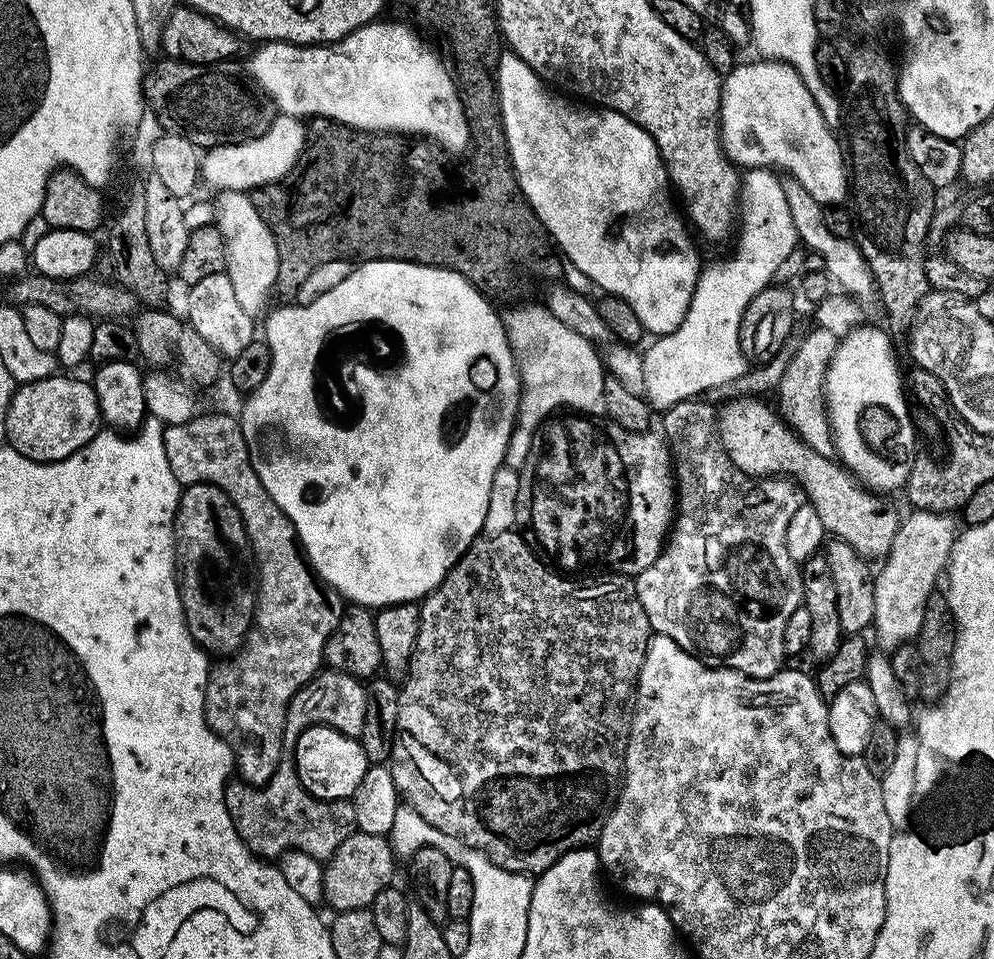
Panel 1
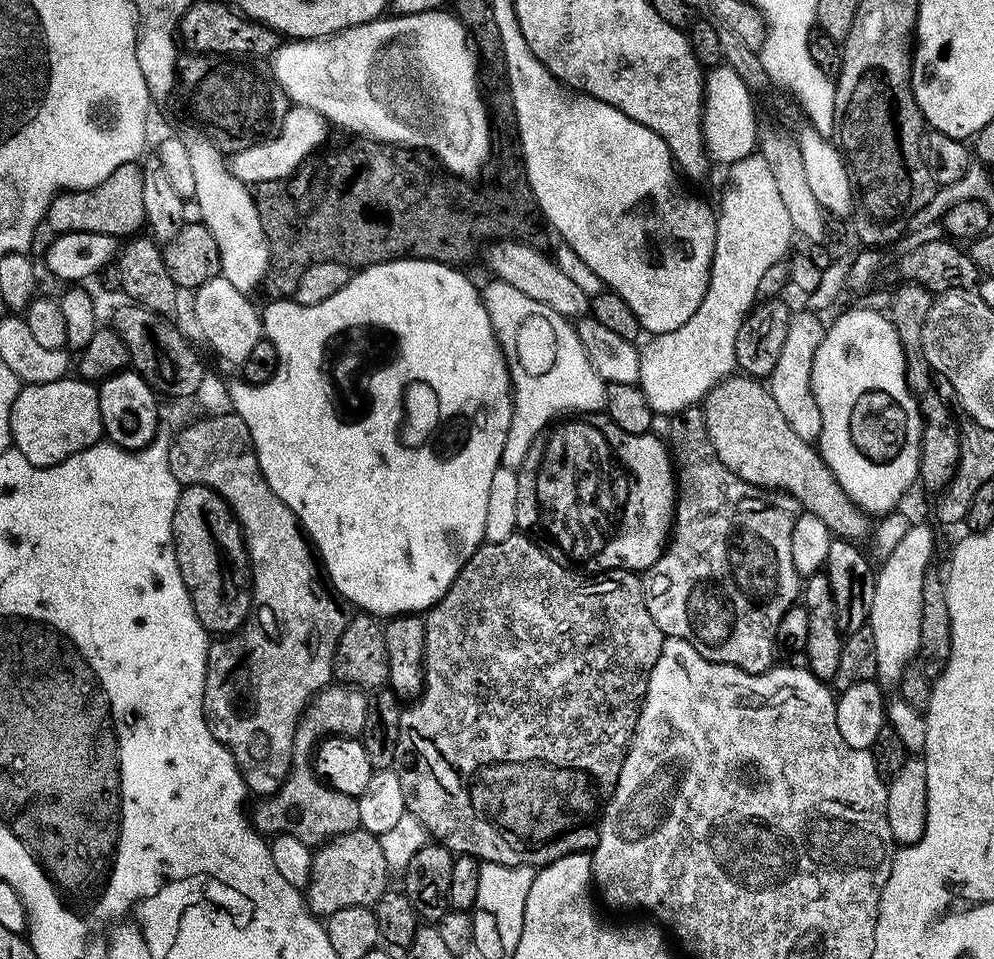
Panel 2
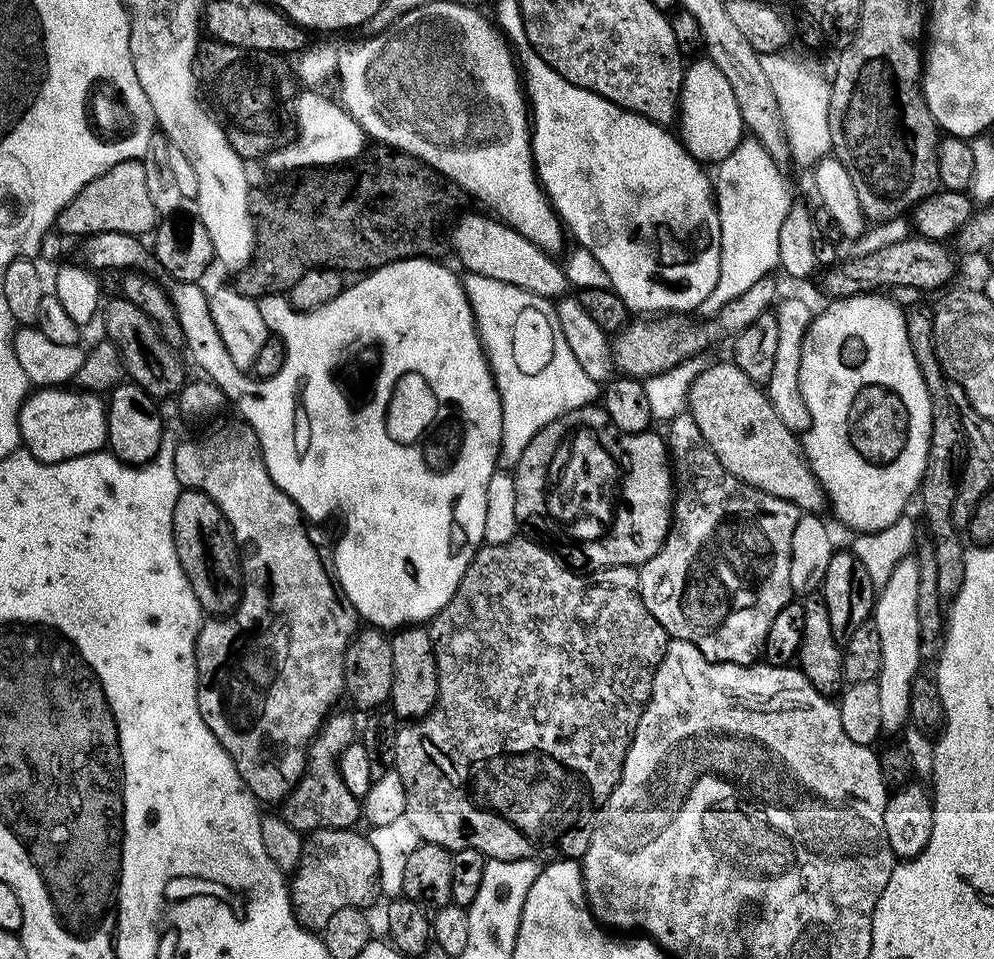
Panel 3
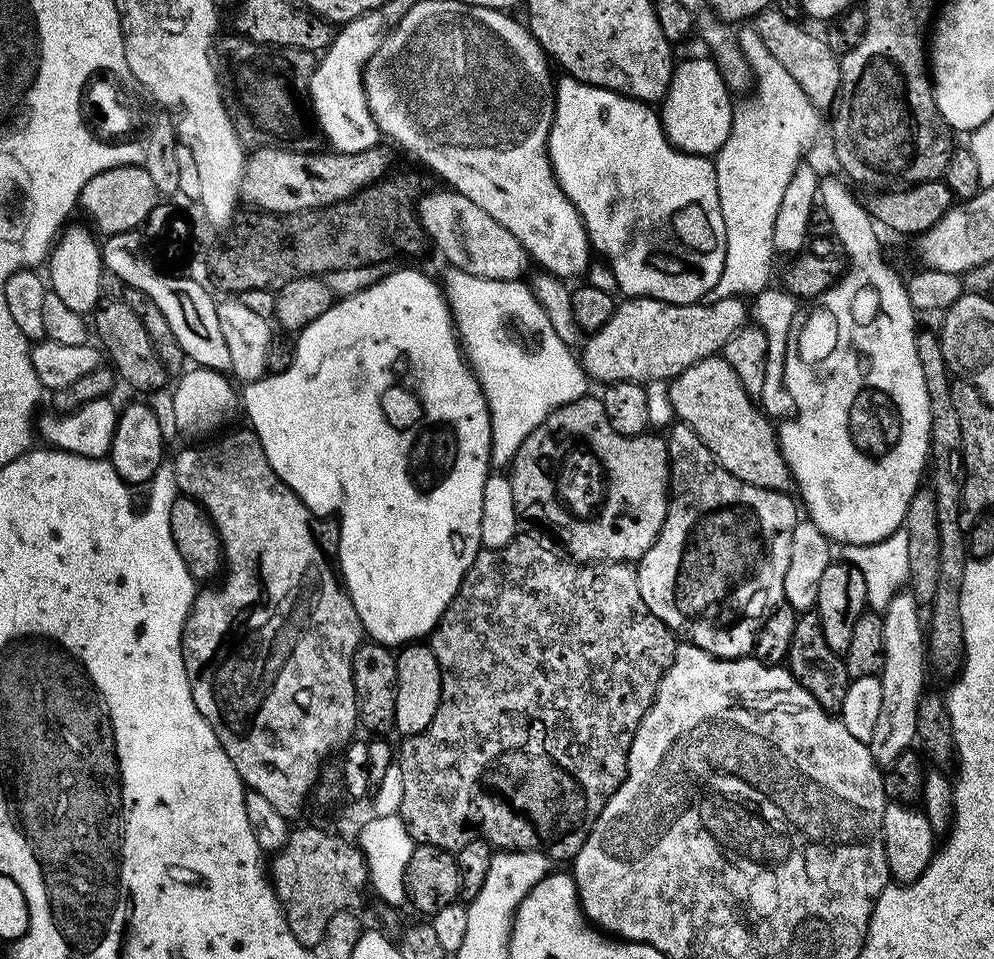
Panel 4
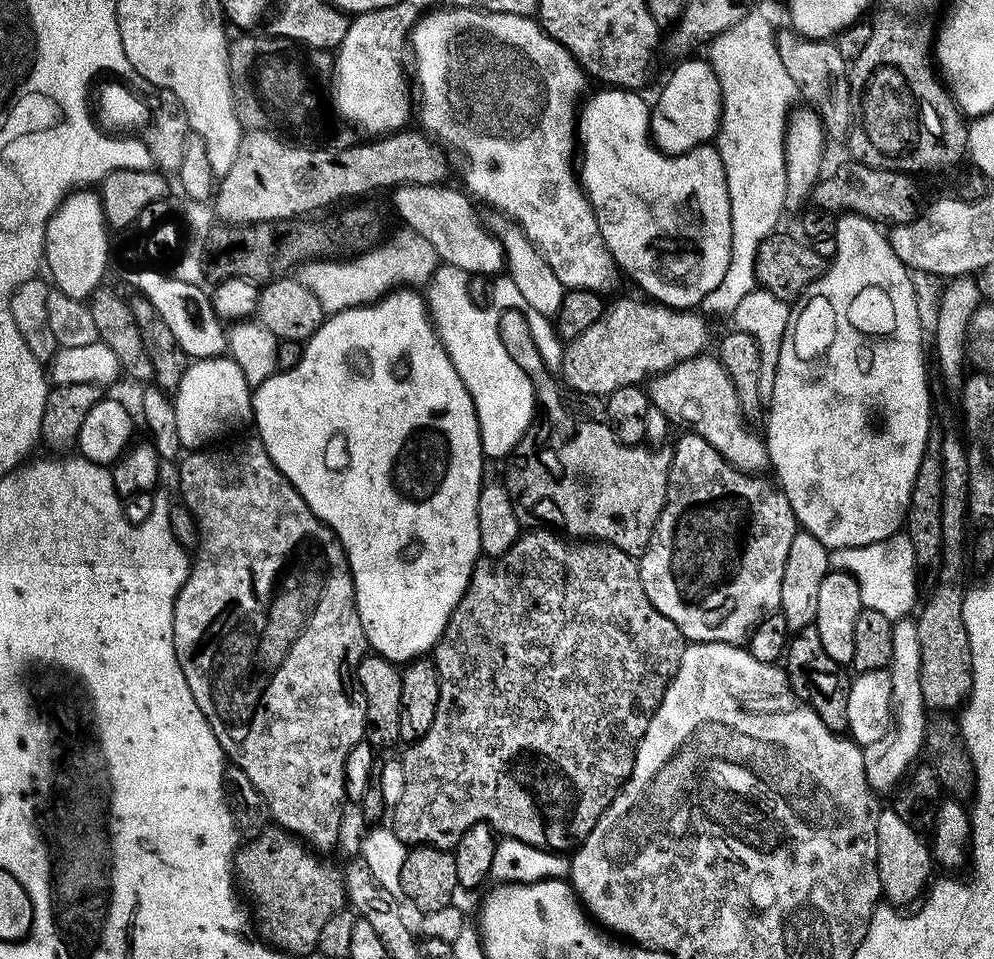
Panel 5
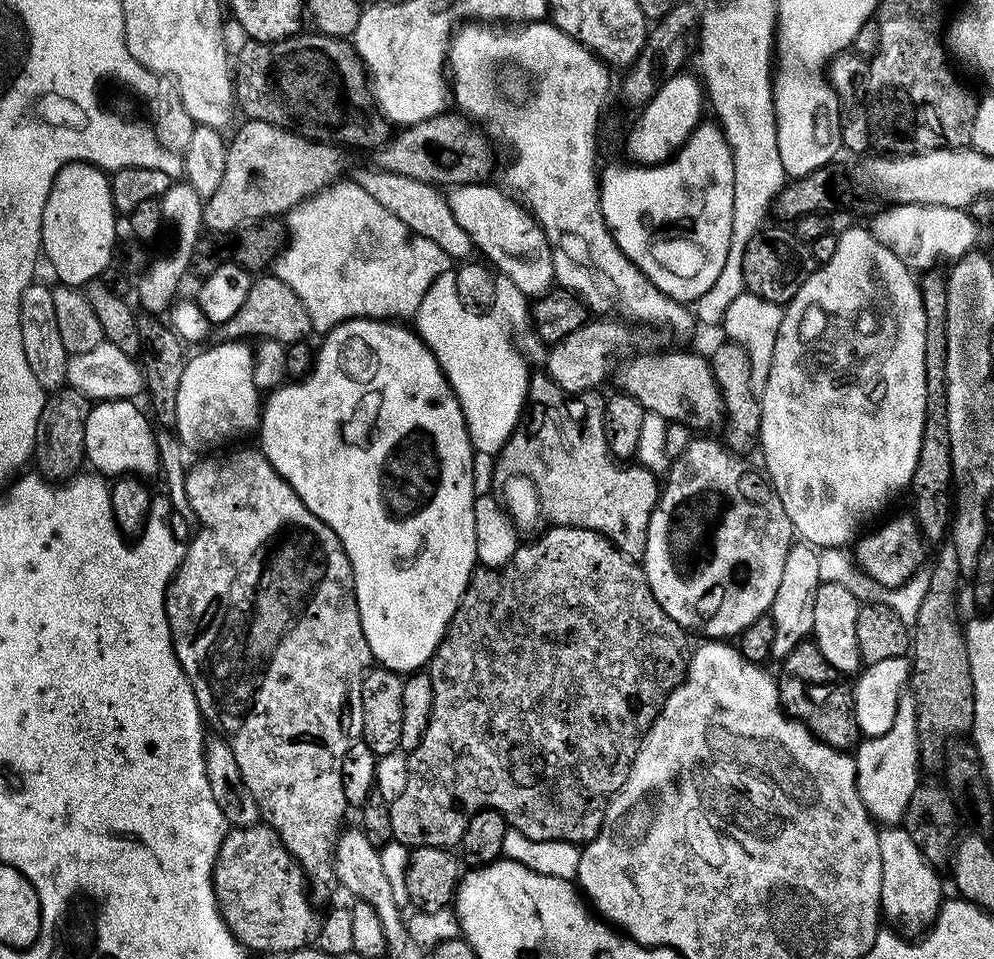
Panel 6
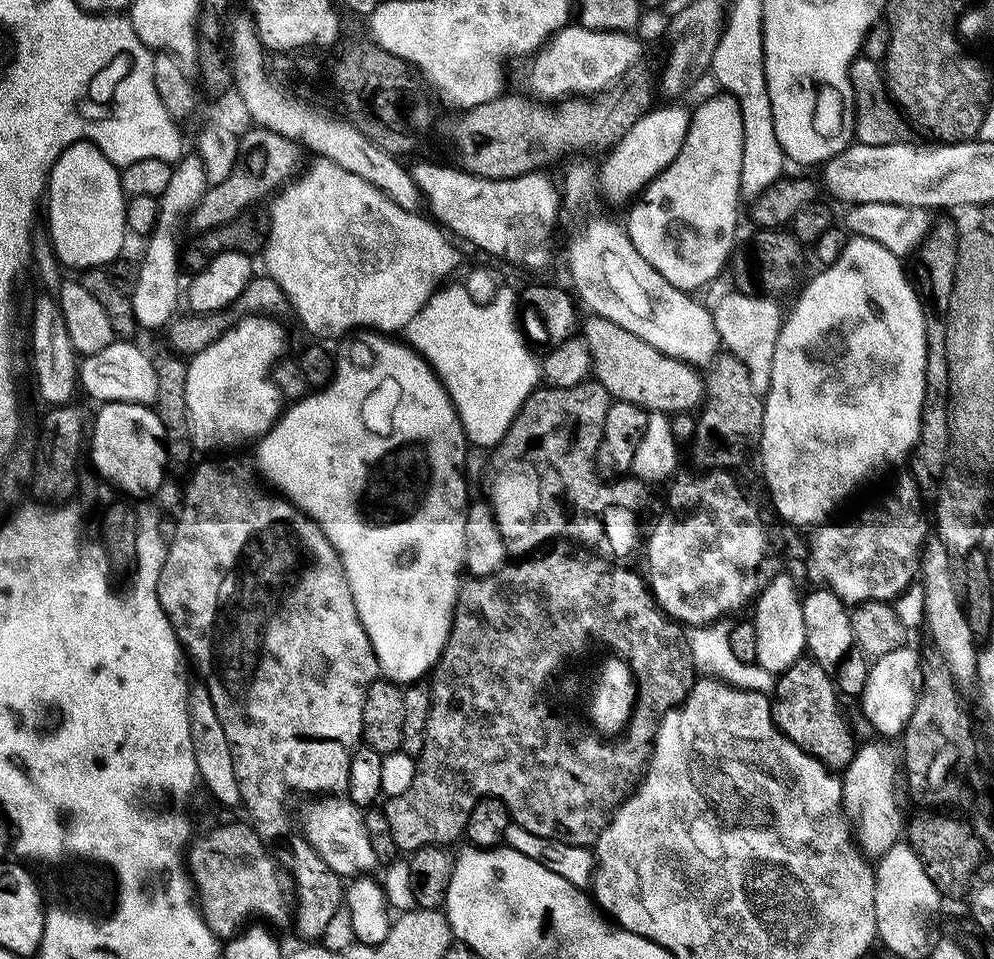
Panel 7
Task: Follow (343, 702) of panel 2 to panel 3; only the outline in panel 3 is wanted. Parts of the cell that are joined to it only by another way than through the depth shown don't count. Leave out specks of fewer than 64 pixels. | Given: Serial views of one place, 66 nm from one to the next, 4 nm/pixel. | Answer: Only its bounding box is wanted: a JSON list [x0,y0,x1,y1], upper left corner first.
[282,709,362,834]

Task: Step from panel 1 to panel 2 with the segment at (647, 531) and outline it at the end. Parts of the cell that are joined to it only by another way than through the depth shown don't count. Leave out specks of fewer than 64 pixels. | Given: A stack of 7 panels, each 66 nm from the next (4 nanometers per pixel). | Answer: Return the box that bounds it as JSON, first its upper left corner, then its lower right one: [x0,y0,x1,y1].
[584,414,676,574]

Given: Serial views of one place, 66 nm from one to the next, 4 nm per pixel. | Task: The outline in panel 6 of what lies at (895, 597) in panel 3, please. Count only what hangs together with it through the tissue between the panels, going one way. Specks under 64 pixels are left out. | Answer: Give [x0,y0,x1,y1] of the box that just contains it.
[854,695,921,826]

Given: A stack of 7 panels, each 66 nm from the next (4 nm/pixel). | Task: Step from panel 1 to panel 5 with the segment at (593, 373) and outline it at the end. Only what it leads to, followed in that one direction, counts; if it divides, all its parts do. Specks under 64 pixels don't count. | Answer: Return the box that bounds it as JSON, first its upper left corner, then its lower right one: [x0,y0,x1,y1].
[426,263,563,461]

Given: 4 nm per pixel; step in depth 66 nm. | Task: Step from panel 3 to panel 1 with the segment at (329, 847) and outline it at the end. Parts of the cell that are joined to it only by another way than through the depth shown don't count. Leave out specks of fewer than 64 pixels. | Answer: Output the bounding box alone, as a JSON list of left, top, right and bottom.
[323,830,398,913]

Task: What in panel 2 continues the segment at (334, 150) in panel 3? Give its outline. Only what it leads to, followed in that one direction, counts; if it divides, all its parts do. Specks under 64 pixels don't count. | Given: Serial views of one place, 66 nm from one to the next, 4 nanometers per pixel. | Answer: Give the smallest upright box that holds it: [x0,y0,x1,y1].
[230,106,329,186]

